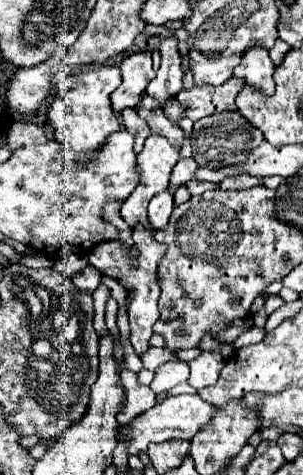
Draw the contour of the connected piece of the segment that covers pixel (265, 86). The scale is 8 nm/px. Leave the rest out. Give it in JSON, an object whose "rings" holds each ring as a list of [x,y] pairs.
{"rings":[[[260,46],[250,48],[244,56],[242,62],[234,68],[234,76],[244,80],[246,86],[264,92],[266,96],[272,96],[274,92],[274,64],[268,56],[268,52]]]}

